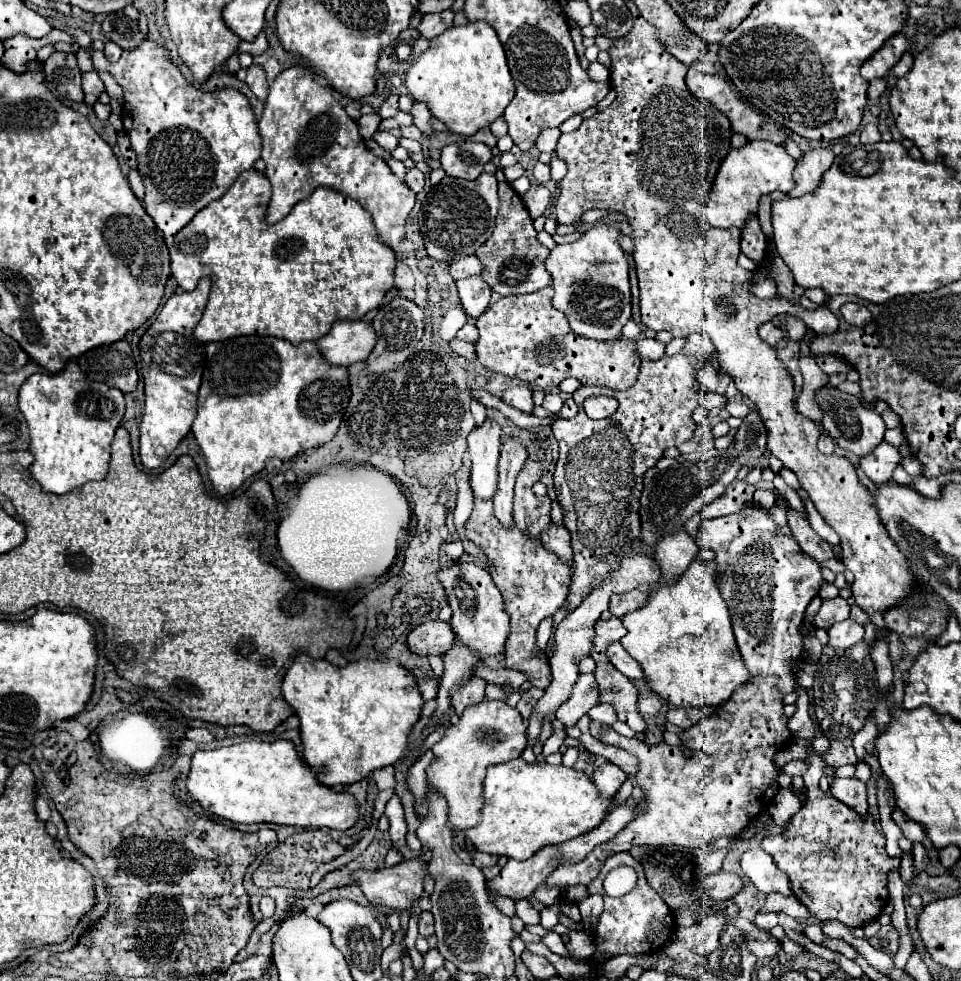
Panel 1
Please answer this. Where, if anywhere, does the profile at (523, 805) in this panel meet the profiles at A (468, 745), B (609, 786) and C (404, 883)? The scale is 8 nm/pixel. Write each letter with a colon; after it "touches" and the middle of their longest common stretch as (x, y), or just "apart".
A: touches (483, 790)
B: touches (599, 789)
C: apart

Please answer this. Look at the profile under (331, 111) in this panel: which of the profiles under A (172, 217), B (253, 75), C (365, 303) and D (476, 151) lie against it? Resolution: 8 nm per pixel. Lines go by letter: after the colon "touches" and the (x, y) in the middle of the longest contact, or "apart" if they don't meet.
A: touches (261, 138)
B: touches (268, 92)
C: touches (310, 194)
D: apart

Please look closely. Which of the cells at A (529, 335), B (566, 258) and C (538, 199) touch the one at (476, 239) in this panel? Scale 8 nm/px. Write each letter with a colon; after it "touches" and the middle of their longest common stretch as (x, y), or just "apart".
A: apart
B: apart
C: apart

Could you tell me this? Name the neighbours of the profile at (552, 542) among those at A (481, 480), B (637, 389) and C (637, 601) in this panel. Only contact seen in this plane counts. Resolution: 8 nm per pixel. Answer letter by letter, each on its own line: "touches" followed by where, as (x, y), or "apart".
A: apart
B: touches (570, 543)
C: apart

